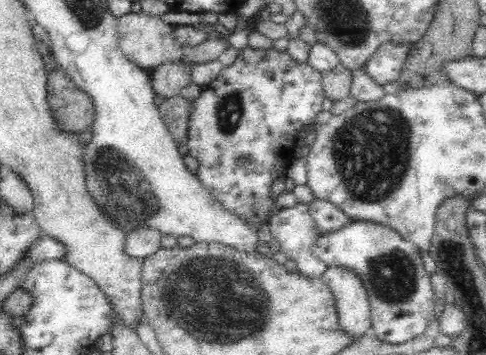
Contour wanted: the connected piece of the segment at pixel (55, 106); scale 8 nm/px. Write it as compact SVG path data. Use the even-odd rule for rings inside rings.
M59 67L47 73L47 102L54 122L62 131L80 134L93 125L92 98Z

